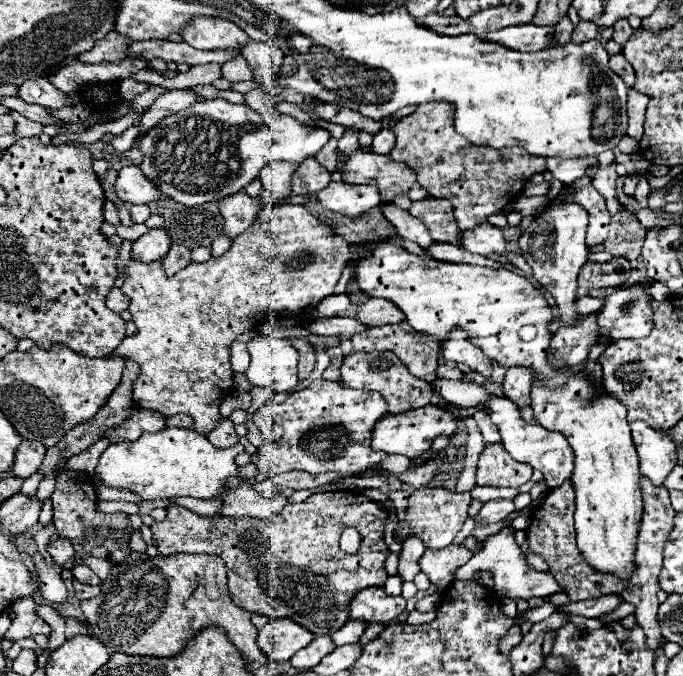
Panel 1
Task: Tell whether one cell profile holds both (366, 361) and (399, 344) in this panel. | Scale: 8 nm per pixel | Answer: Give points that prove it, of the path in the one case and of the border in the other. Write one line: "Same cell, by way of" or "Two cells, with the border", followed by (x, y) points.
Two cells, with the border (392, 352), (408, 367), (410, 374), (432, 383)

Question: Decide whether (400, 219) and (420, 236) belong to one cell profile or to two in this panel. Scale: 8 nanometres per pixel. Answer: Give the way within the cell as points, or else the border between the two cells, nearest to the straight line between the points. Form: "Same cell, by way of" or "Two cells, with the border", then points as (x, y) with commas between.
Same cell, by way of (412, 225)

